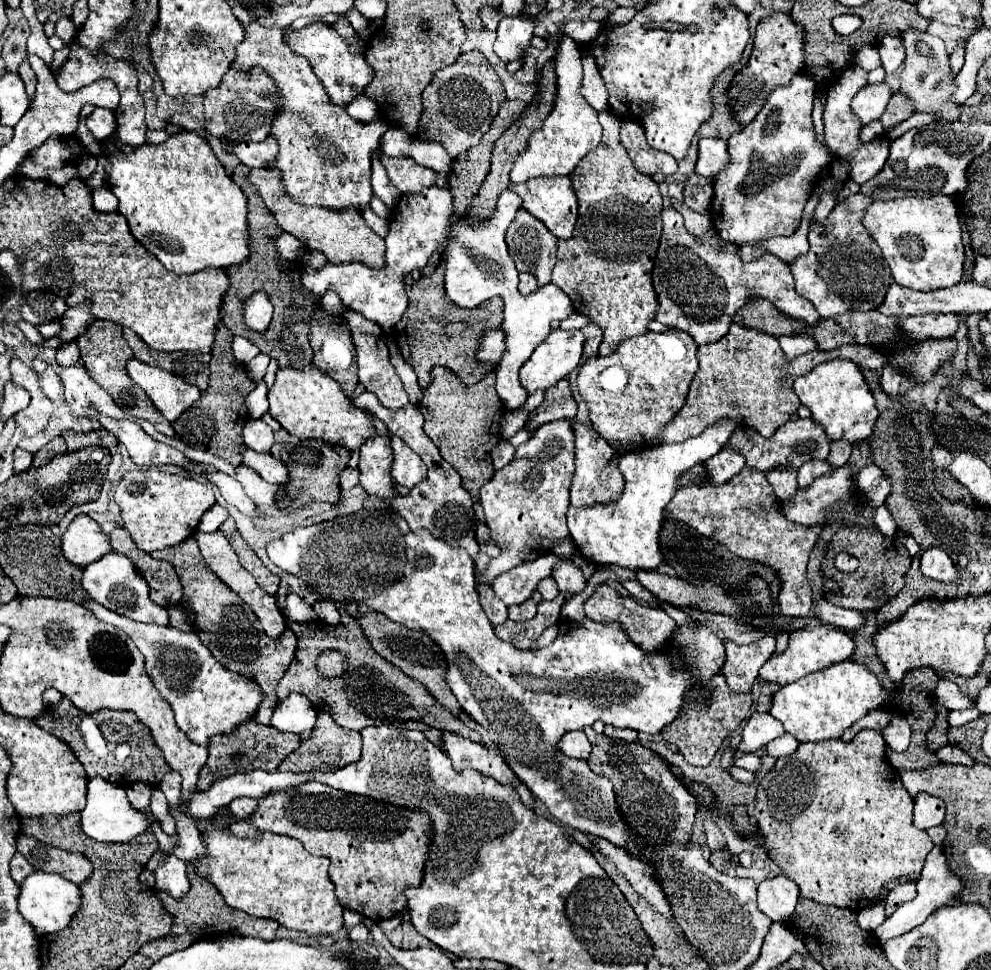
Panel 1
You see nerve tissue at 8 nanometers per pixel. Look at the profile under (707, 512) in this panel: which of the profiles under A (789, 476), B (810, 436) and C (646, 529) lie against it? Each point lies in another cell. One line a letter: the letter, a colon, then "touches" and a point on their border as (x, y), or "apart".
A: touches (772, 488)
B: touches (755, 469)
C: touches (669, 501)

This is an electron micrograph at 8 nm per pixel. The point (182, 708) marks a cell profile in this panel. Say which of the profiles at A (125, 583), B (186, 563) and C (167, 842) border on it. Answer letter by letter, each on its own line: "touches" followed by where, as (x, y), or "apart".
A: touches (125, 615)
B: touches (232, 670)
C: apart

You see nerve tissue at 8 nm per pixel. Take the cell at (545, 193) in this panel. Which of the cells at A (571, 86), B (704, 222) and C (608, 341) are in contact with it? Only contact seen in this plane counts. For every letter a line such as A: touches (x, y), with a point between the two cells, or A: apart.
A: touches (538, 176)
B: apart
C: touches (577, 210)

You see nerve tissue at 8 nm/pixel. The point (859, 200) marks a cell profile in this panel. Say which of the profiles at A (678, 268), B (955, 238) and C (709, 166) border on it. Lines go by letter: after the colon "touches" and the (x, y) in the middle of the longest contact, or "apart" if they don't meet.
A: touches (800, 294)
B: touches (876, 242)
C: apart

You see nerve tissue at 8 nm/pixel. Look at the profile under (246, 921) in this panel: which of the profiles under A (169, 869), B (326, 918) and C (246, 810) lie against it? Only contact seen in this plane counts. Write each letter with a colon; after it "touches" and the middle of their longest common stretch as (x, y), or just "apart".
A: touches (186, 894)
B: touches (225, 900)
C: apart

